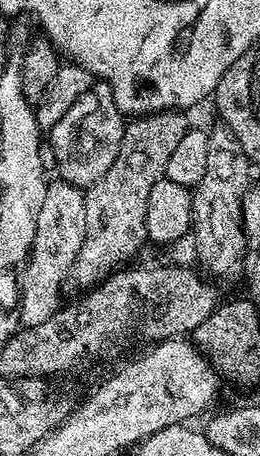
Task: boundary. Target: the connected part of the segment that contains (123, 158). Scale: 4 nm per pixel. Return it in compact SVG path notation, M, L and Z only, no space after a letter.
M167 109L164 113L149 113L129 120L124 126L122 147L118 147L118 159L110 163L110 171L94 184L87 186L86 239L82 239L82 251L68 272L67 284L79 291L87 291L100 284L109 273L123 266L148 241L146 231L146 203L154 183L164 178L166 159L178 148L182 135L190 128L189 114Z

